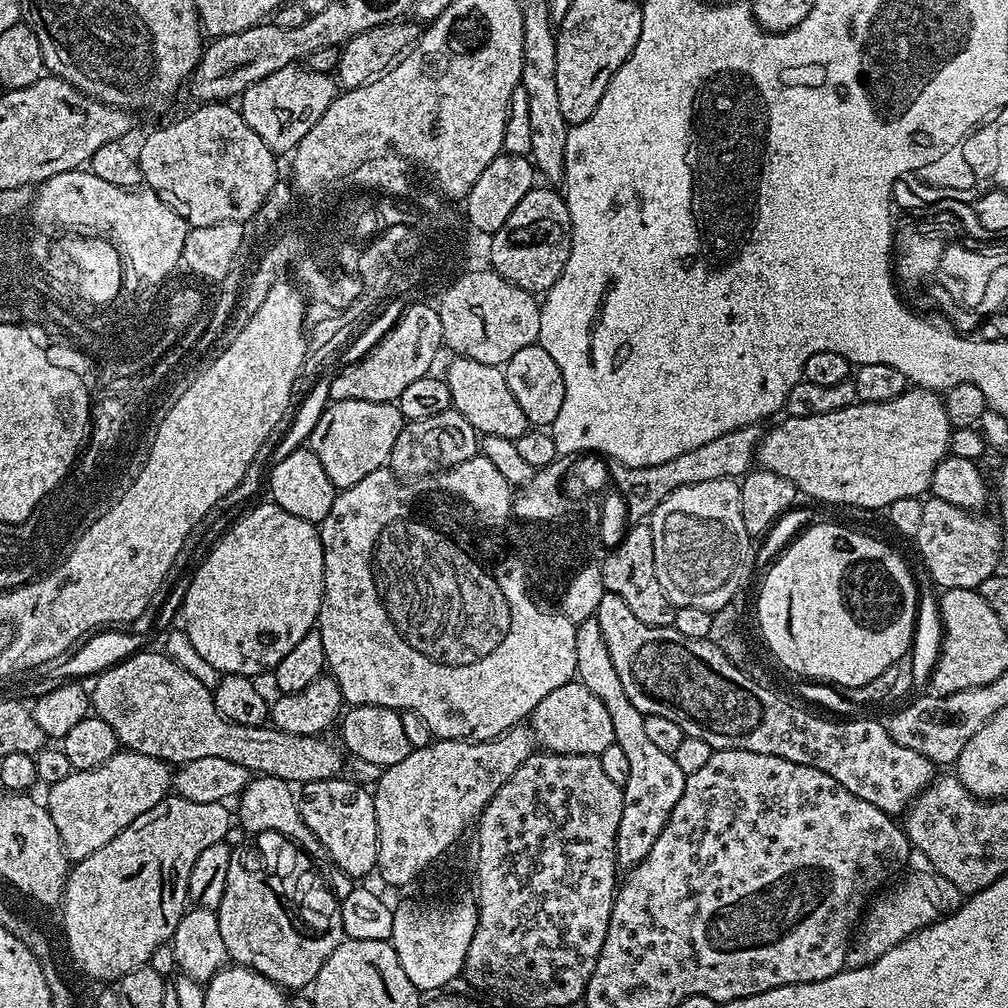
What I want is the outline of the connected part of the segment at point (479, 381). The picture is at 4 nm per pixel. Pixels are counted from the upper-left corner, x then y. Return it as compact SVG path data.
M465 356L453 361L446 373L452 408L458 414L462 414L462 418L466 418L470 426L474 426L477 434L516 441L523 432L529 431L530 425L526 414L522 414L514 394L510 394L510 386L506 386L506 378L497 365L474 362Z

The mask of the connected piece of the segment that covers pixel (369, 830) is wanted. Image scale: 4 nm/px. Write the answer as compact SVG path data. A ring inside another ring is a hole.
M355 779L319 780L303 785L298 792L300 813L306 826L326 846L331 863L353 878L373 871L378 854L378 822L374 818L372 792Z

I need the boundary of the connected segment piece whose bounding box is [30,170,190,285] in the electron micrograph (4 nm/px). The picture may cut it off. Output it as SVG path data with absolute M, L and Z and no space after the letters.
M90 170L54 174L54 178L45 180L35 189L30 216L38 222L62 220L109 232L110 237L122 240L127 261L132 260L136 272L148 276L148 280L157 280L160 285L176 267L181 267L182 246L190 227L170 205L161 202L155 192L113 186L102 182L102 178Z

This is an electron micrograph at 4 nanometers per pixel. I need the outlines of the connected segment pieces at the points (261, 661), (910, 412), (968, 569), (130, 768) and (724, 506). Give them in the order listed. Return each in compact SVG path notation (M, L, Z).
M265 502L257 508L252 508L216 545L212 548L212 553L205 558L200 564L200 569L192 576L192 581L188 584L188 589L184 592L184 624L183 631L187 632L190 643L193 644L194 650L214 666L218 674L238 674L239 676L251 676L260 678L263 672L271 673L298 646L301 638L306 638L306 634L317 627L320 618L320 607L324 597L324 551L317 525L306 522L302 518L294 518L286 510L282 510L278 505Z
M909 387L898 398L890 402L870 402L865 404L857 402L846 406L842 410L834 410L830 414L814 414L810 418L798 418L797 416L788 416L784 418L777 428L772 428L763 433L760 447L758 449L759 467L770 470L782 478L786 478L796 487L797 493L813 496L816 500L825 500L828 504L849 504L852 508L880 508L887 509L890 502L898 502L898 498L910 498L911 496L920 498L931 489L932 479L934 478L934 466L942 462L942 458L949 455L950 445L952 443L952 424L946 418L944 401L939 391L930 388Z
M935 498L924 500L922 523L914 538L914 544L920 551L919 559L928 568L937 589L979 589L980 584L986 582L986 578L997 575L1002 528L995 519L992 520L983 520L980 514L973 514L967 508L950 506L950 502Z
M118 750L110 759L102 762L102 766L81 772L73 770L70 778L51 784L47 789L46 807L50 818L54 818L54 826L58 826L58 838L62 838L62 846L69 861L75 862L94 854L94 850L102 850L102 846L106 846L110 838L126 830L126 826L130 826L130 822L134 822L138 814L146 814L146 810L158 806L158 802L169 795L173 784L173 769L163 760L127 750Z
M736 480L694 482L694 486L674 490L652 512L650 527L654 534L654 570L658 570L658 582L675 609L699 606L714 613L725 608L737 599L736 591L756 568L757 545L746 530L746 522L742 522L740 486Z

